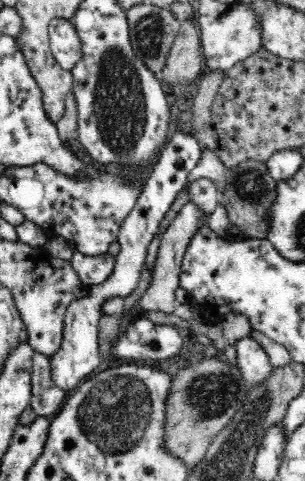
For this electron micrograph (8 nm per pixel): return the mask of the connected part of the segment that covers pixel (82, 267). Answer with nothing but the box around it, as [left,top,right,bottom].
[70,251,115,287]

